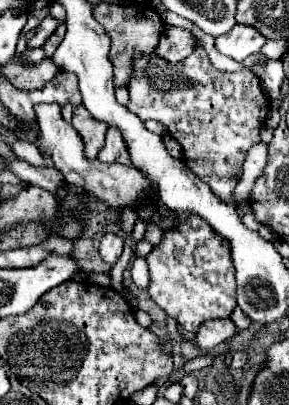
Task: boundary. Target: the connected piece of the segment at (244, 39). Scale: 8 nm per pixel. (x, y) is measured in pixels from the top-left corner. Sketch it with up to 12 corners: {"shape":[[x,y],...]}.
{"shape":[[236,24],[216,38],[216,50],[242,62],[264,46],[252,26]]}

